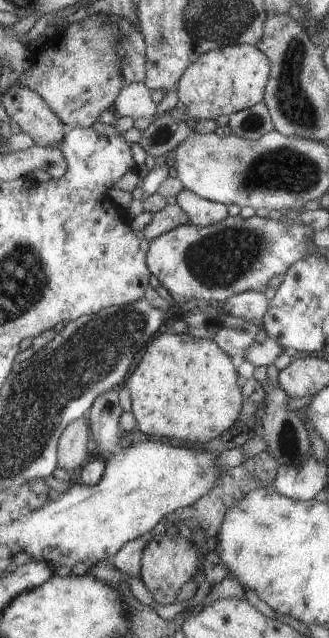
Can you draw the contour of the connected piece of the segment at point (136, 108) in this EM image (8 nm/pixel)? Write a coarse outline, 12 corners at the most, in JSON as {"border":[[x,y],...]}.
{"border":[[141,81],[125,85],[116,116],[155,116],[158,96]]}

